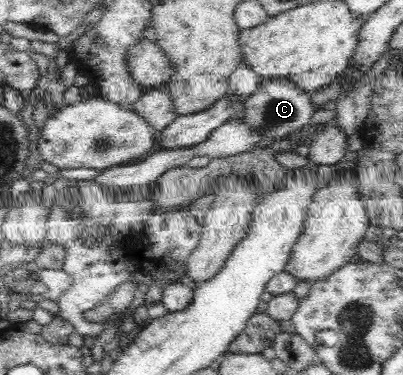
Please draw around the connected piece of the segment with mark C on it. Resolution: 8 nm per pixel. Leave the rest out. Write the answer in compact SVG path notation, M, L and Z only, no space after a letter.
M275 78L261 81L258 88L251 93L252 97L246 106L243 119L265 137L283 137L294 133L307 124L313 116L311 92L297 86L293 78Z

